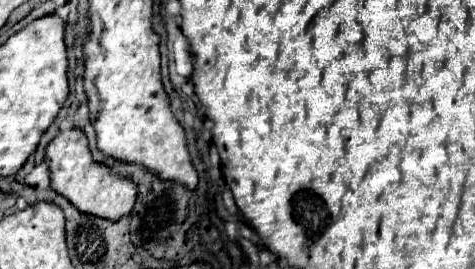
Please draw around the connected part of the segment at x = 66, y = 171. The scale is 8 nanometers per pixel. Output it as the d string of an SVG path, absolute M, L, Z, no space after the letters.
M71 128L55 136L53 142L47 146L45 158L49 160L51 188L57 194L65 196L79 212L105 218L105 220L113 220L113 222L117 222L121 216L131 212L135 204L135 184L121 180L107 166L97 164L89 152L87 138L81 130Z

